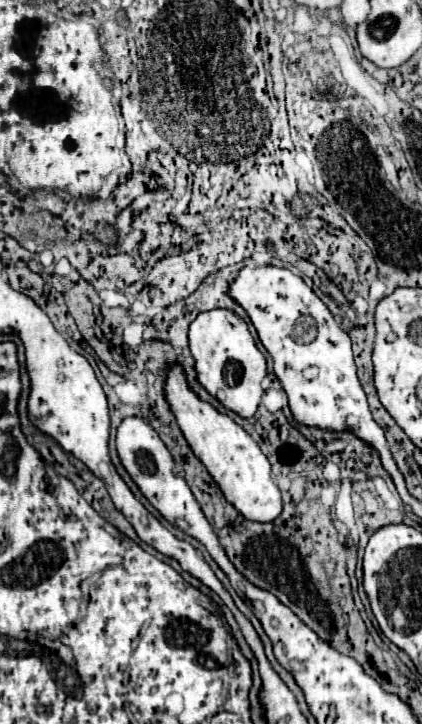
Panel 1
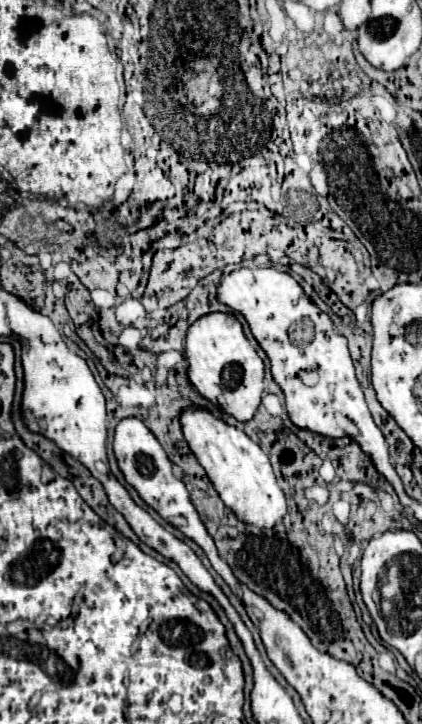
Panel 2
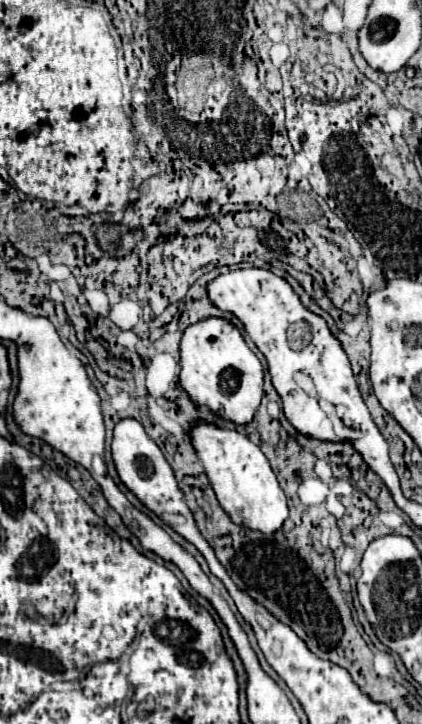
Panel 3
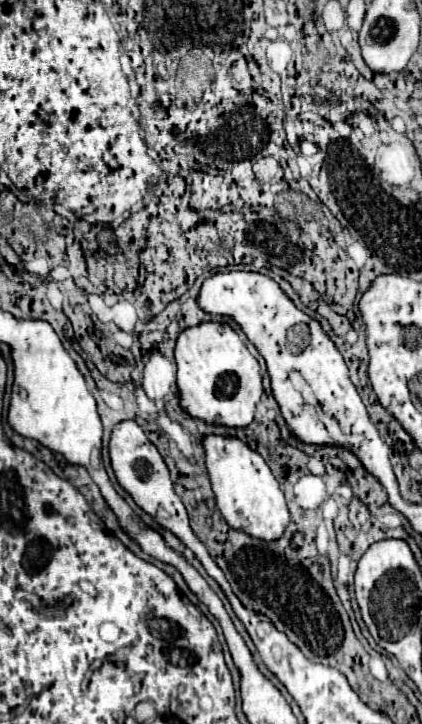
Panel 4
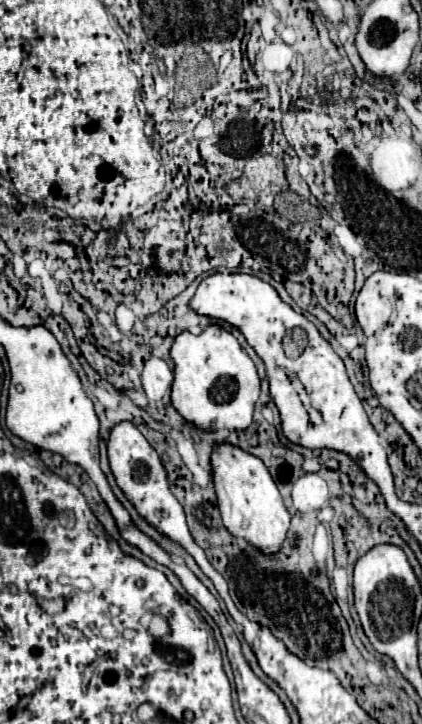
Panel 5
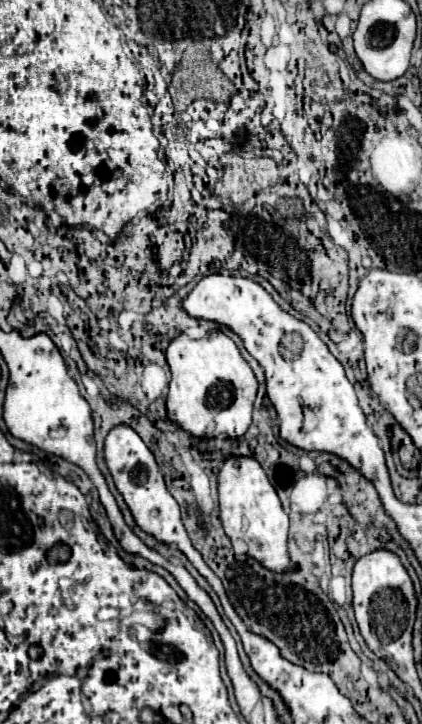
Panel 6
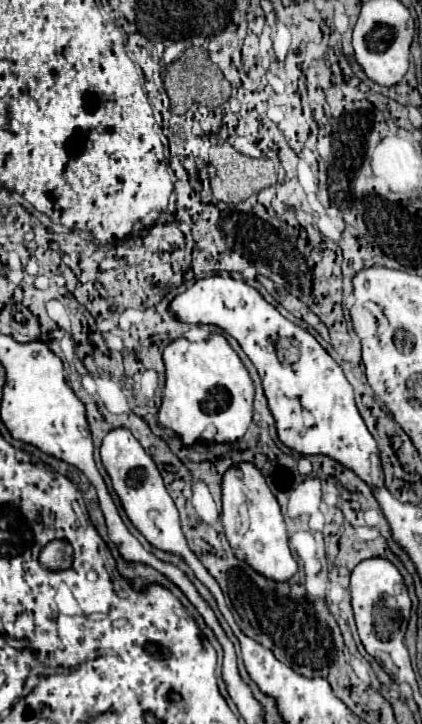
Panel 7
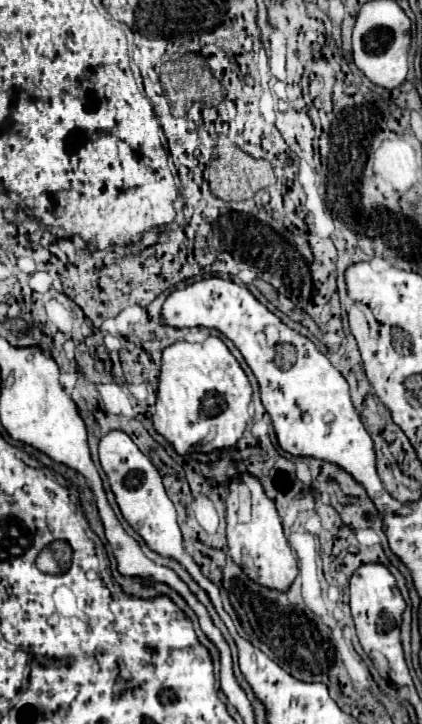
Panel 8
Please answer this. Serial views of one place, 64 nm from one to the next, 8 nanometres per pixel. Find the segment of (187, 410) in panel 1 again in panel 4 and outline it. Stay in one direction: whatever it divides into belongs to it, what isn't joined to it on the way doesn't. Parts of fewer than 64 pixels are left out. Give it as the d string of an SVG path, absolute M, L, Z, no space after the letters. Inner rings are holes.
M208 434L202 438L202 446L206 454L206 468L212 482L212 490L216 494L216 504L226 522L232 528L242 530L254 538L280 538L290 522L290 512L280 484L270 472L264 458L236 436Z

